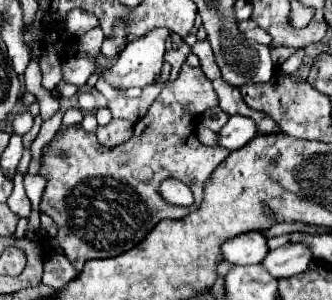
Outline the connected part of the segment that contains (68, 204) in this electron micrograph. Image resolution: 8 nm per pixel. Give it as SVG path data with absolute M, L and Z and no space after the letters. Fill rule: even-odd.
M184 63L178 79L164 85L148 113L134 125L134 135L128 141L108 149L98 143L96 135L86 133L80 125L70 125L42 149L38 175L46 177L46 189L40 213L50 216L60 227L56 239L76 271L82 271L90 259L130 251L162 219L182 219L198 209L208 177L230 155L228 149L202 145L196 137L194 119L216 105L218 95L210 79L200 67L194 69ZM58 151L66 151L66 157L60 157ZM168 177L190 181L196 197L192 207L174 207L160 197L158 187Z

